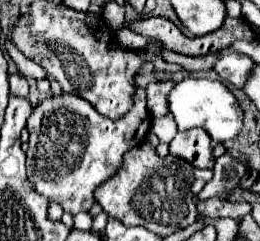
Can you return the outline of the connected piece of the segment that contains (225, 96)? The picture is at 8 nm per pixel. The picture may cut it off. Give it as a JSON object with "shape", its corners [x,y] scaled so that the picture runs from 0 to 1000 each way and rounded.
{"shape":[[[708,328],[708,336],[677,344],[662,386],[646,394],[646,427],[654,427],[654,477],[669,485],[692,544],[715,544],[738,527],[777,527],[785,544],[808,552],[823,593],[862,593],[862,585],[900,577],[938,527],[938,461],[923,444],[915,411],[846,336]]]}

